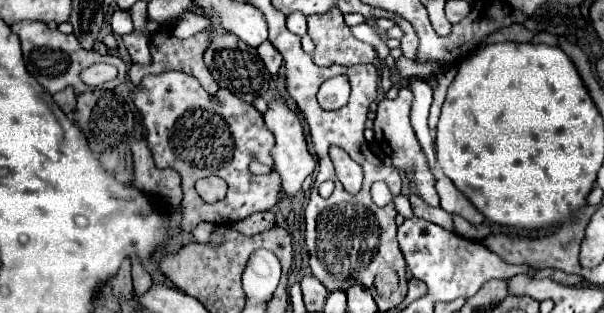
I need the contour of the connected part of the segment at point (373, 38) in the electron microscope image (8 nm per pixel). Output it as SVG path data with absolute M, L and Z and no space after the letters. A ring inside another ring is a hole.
M369 24L353 26L351 32L353 32L355 38L359 38L359 40L367 40L371 46L375 46L375 50L377 50L377 54L379 54L379 64L377 64L377 68L379 68L379 74L381 74L381 70L385 68L385 56L389 56L389 48L385 46L385 42L377 36L375 28L369 26Z

